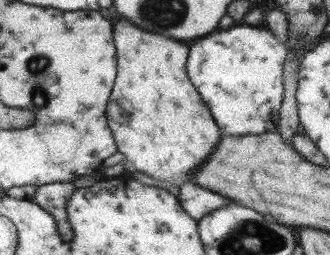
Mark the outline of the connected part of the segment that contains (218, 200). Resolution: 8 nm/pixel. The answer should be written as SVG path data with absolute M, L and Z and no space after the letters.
M192 182L180 185L180 194L177 198L184 211L196 222L211 211L233 203L227 197L208 191Z

